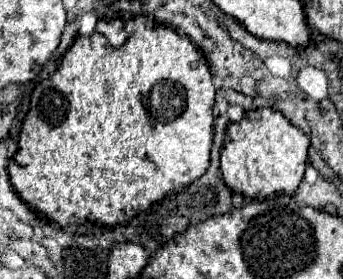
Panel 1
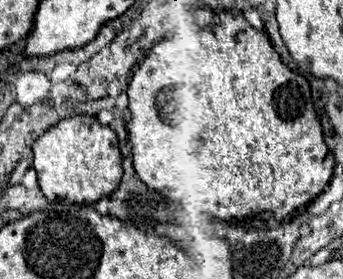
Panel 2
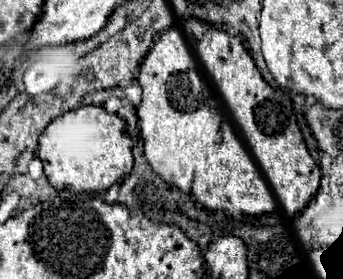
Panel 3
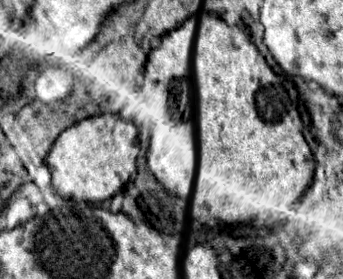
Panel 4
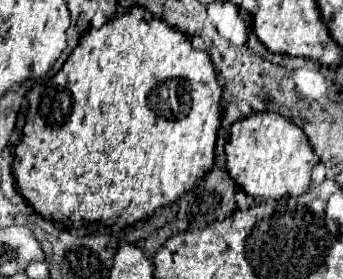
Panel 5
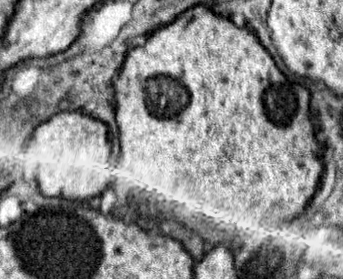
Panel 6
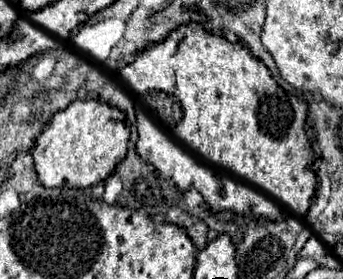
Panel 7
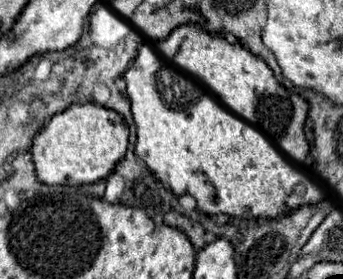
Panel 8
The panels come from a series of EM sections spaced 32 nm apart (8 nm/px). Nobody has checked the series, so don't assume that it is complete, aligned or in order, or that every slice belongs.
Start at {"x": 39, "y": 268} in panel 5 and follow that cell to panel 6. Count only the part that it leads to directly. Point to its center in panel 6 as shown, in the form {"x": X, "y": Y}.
{"x": 306, "y": 273}

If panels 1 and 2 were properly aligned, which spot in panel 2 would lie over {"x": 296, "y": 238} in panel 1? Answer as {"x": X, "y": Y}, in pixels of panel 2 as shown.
{"x": 46, "y": 243}

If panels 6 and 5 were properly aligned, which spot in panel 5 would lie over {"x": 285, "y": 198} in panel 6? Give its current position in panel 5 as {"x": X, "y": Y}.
{"x": 51, "y": 199}

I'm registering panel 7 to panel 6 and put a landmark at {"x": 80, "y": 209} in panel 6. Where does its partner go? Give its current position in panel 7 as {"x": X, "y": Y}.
{"x": 83, "y": 197}

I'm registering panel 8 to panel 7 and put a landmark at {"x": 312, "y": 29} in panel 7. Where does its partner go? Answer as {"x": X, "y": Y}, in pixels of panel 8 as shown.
{"x": 314, "y": 27}

